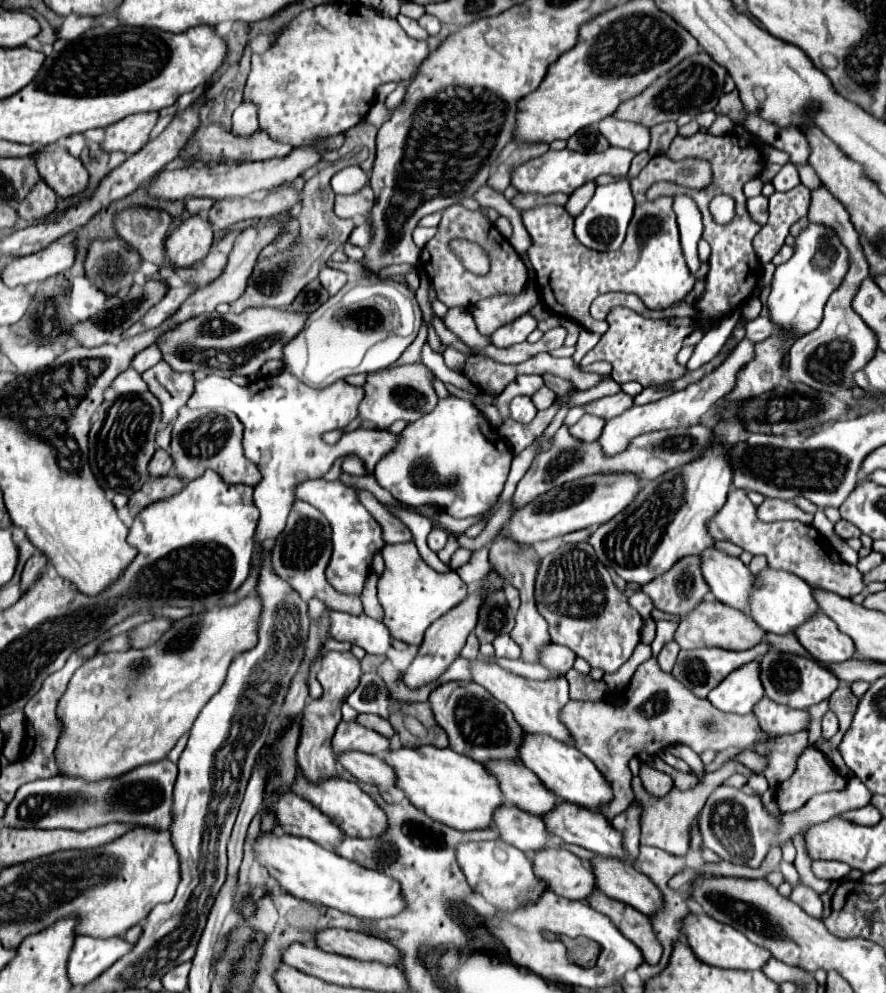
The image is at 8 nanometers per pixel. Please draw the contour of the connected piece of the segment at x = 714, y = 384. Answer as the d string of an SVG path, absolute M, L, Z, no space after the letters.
M742 340L732 352L730 356L718 366L714 368L714 372L708 372L700 382L696 384L690 384L688 388L680 390L680 392L674 392L658 402L650 402L646 406L632 406L628 408L622 416L616 416L616 418L610 418L602 430L602 436L598 438L600 446L602 446L602 452L606 456L614 456L618 452L624 452L628 446L630 446L630 440L634 440L636 436L642 436L646 432L652 432L652 430L668 430L668 428L686 428L686 426L694 426L700 422L700 418L718 402L722 400L724 396L728 396L732 390L734 390L734 384L736 384L736 376L738 372L750 362L750 358L754 358L754 342L752 340Z

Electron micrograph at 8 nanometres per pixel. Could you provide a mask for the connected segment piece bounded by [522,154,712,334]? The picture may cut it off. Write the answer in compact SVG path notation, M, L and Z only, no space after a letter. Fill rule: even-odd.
M660 154L654 156L644 170L632 180L632 194L636 198L634 216L628 226L628 234L620 250L616 252L594 252L582 244L574 236L574 218L566 214L562 206L538 206L522 212L524 226L532 236L532 246L528 248L528 258L536 270L536 282L540 288L540 296L544 306L556 316L568 316L578 322L584 330L594 334L604 334L608 330L608 322L598 322L590 316L590 304L594 298L606 292L634 292L642 298L642 302L650 310L664 310L672 302L684 298L692 286L694 276L688 272L688 266L682 256L678 224L672 208L672 198L658 198L648 202L644 192L654 182L674 182L686 188L706 188L712 180L712 168L708 160L686 158L686 160L670 160ZM686 166L692 166L696 174L682 174Z

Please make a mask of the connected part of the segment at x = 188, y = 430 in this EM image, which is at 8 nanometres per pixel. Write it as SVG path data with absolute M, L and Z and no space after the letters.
M184 406L178 412L178 418L172 424L172 444L170 456L174 460L176 474L182 482L190 482L212 468L228 484L248 484L256 486L262 480L258 466L246 460L242 452L242 424L232 412L214 412L214 410L190 410Z

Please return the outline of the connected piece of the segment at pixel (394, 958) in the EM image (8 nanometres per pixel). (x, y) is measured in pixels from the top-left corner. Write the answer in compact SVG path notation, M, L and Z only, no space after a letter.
M332 928L320 932L318 948L354 960L366 960L366 962L376 960L390 966L400 966L402 962L402 952L396 946L392 946L388 940L362 934L362 932L352 932L352 930Z

